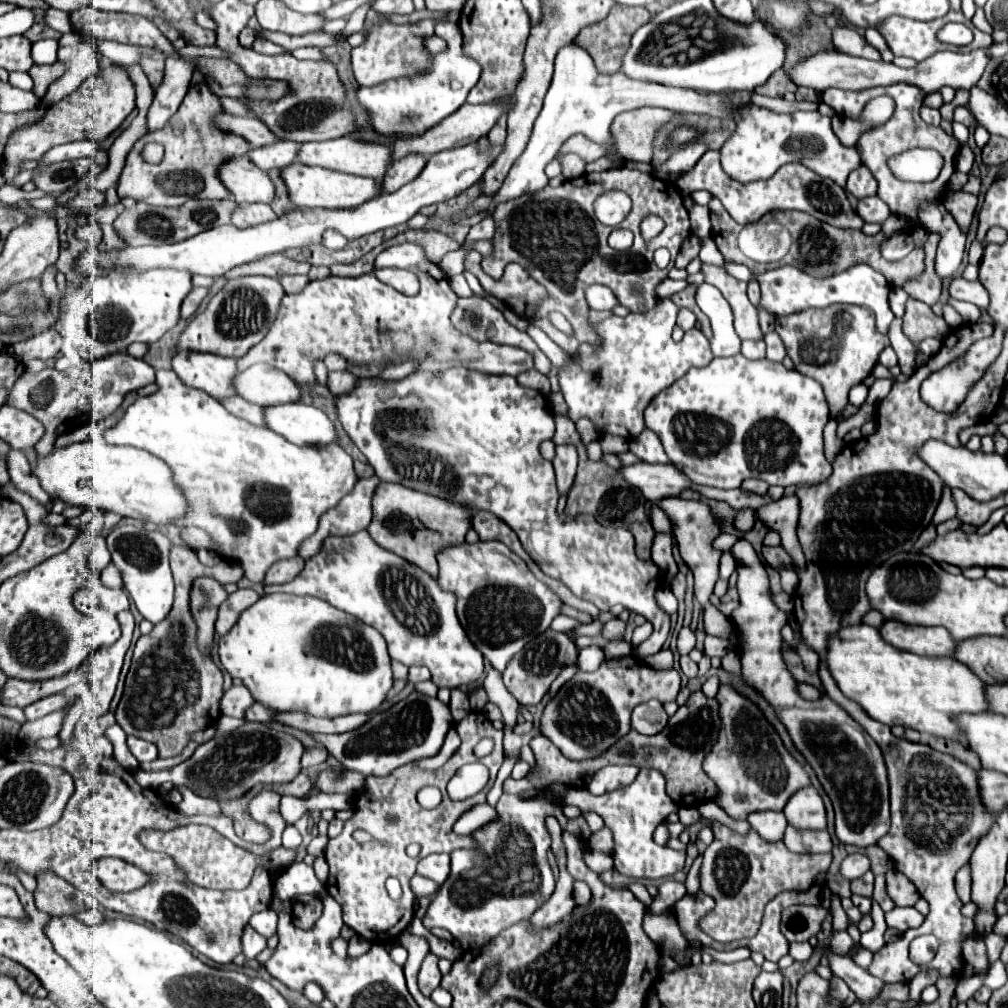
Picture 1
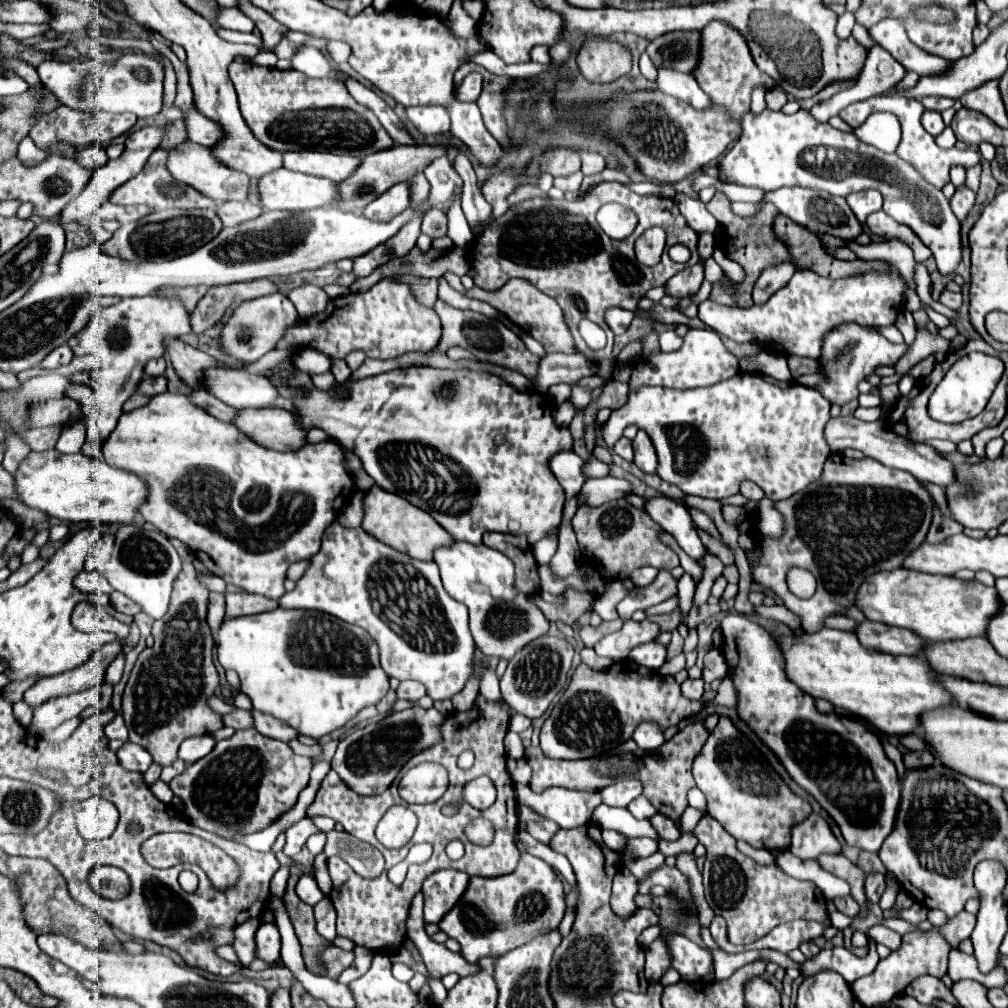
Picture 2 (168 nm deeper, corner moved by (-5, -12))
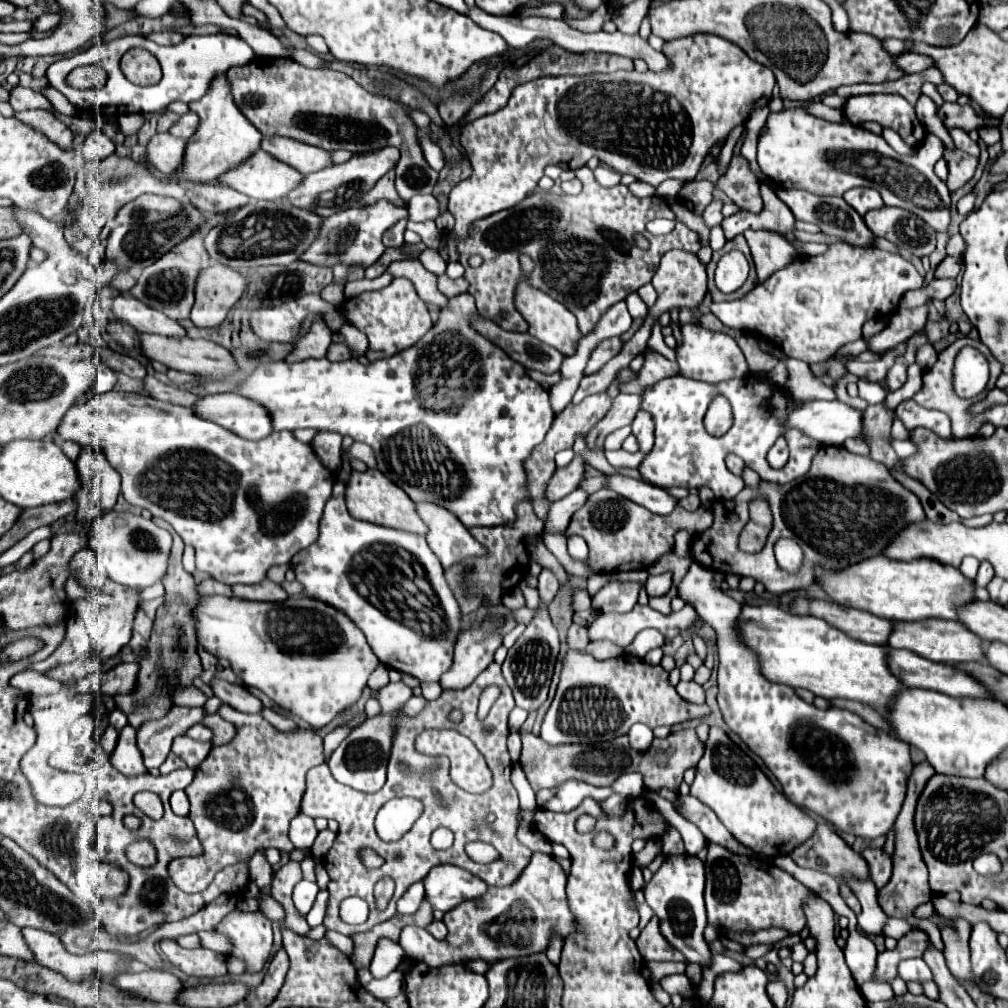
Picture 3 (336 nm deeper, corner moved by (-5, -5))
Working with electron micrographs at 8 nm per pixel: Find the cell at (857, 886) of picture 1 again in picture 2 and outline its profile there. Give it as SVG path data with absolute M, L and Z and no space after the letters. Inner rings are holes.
M875 872L875 874L867 874L867 880L865 880L865 892L867 892L867 900L871 904L877 904L881 894L885 890L885 876Z

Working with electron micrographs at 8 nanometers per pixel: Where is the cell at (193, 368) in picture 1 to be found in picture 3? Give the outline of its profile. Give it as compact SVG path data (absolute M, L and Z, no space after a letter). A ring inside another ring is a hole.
M119 295L113 299L113 313L119 321L133 325L139 333L157 333L165 337L185 337L185 329L159 313L157 309L147 307L131 295Z

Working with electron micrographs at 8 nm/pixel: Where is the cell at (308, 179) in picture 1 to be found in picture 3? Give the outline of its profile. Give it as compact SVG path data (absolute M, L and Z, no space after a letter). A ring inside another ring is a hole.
M257 151L243 165L223 173L219 181L251 199L275 201L285 199L287 193L291 193L291 189L303 181L303 175L291 169L287 163L271 157L267 151Z

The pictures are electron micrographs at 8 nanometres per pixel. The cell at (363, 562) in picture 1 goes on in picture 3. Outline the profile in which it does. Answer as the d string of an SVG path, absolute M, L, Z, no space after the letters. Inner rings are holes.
M337 479L333 495L325 505L319 539L291 559L291 569L295 571L297 581L303 585L303 595L341 609L365 633L367 643L383 665L413 675L421 683L439 681L439 677L451 669L455 641L463 627L459 603L449 589L439 559L429 549L425 537L353 519L345 505L343 481Z

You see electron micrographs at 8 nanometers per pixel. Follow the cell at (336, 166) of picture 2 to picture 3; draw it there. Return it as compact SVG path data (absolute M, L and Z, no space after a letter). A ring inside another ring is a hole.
M263 137L261 147L303 175L333 165L331 151L315 145L303 145L301 141L291 141L287 137Z

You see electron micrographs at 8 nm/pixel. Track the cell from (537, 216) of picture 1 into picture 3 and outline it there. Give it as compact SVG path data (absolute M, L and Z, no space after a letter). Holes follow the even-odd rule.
M581 167L577 171L577 179L583 183L583 191L579 195L569 197L569 195L555 195L551 191L535 191L529 197L525 197L523 203L519 203L511 209L499 211L481 221L475 221L475 225L469 231L469 237L463 243L459 243L459 251L461 251L459 261L465 267L465 279L469 281L469 293L477 301L477 311L483 315L489 315L491 319L495 319L495 323L499 323L507 331L527 331L525 325L519 325L519 313L515 311L515 305L513 305L515 283L517 283L517 277L521 275L521 267L519 267L521 253L527 253L535 261L535 269L529 275L529 283L533 287L549 293L553 299L561 301L577 317L579 331L583 335L587 335L595 329L595 325L607 313L607 309L611 305L623 301L629 293L637 291L641 285L651 281L663 253L667 253L669 249L683 249L683 251L699 253L699 249L701 249L699 233L691 231L681 221L675 221L677 225L669 235L651 235L645 229L645 225L655 217L677 219L665 199L661 199L657 195L639 199L625 185L615 185L615 187L607 189L607 187L599 185L593 171L587 167ZM557 221L573 223L571 235L561 245L557 245ZM635 235L643 235L649 241L649 249L639 249L635 243ZM471 255L481 255L483 263L479 267L471 267L469 265Z

